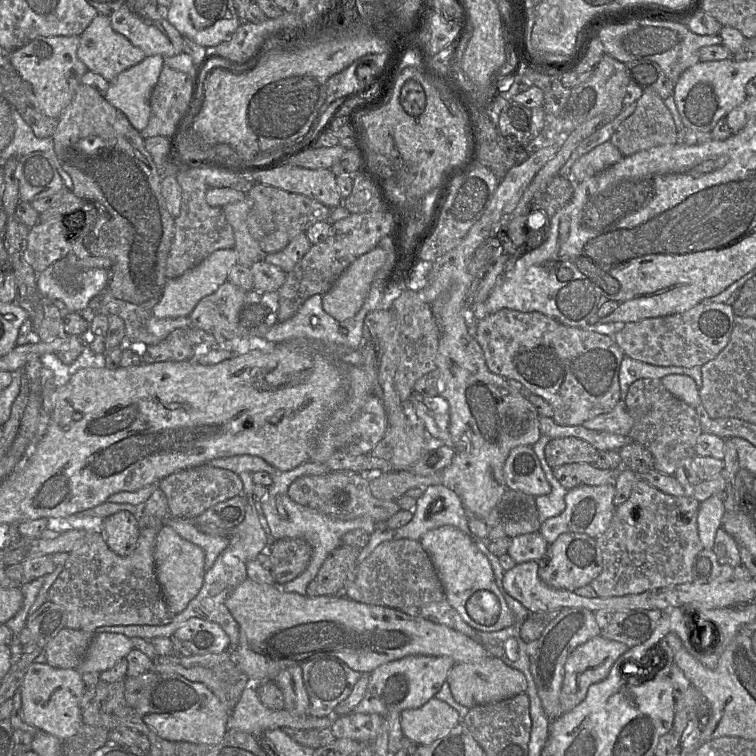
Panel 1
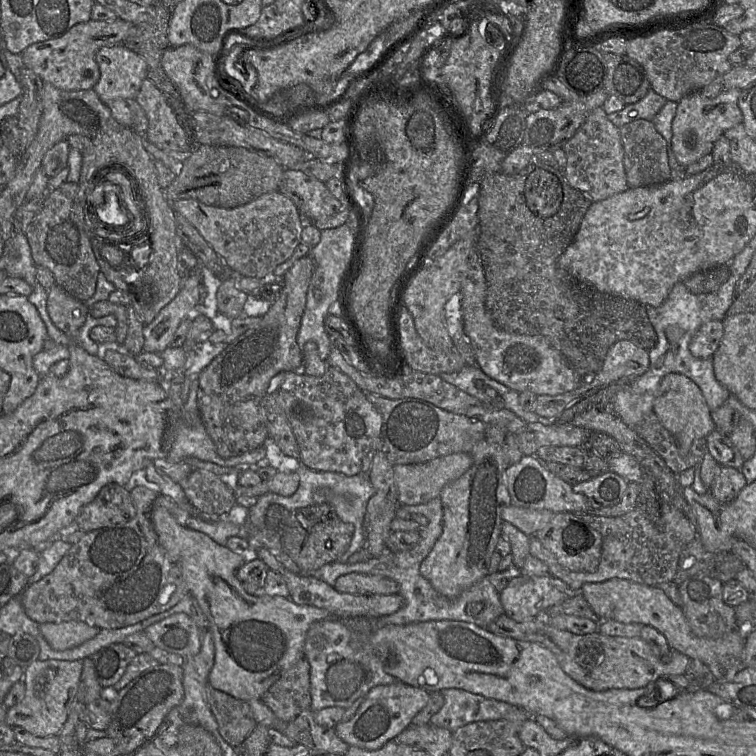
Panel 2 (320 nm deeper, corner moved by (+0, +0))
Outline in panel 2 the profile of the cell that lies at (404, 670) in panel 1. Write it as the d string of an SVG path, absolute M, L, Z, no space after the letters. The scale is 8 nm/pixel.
M401 681L373 687L365 696L346 709L342 719L334 727L337 735L349 746L377 750L406 729L414 716L430 699L430 692Z

